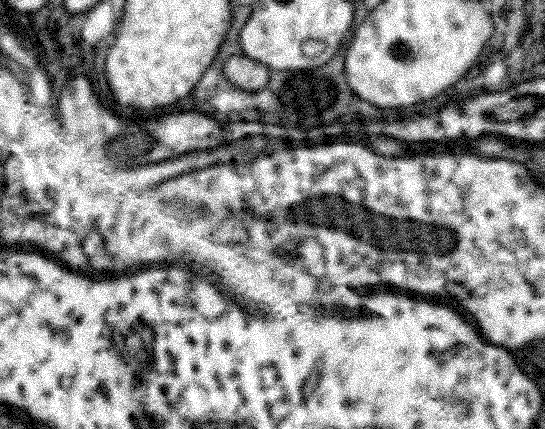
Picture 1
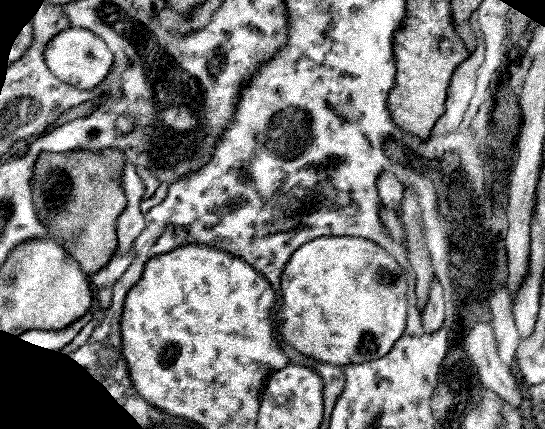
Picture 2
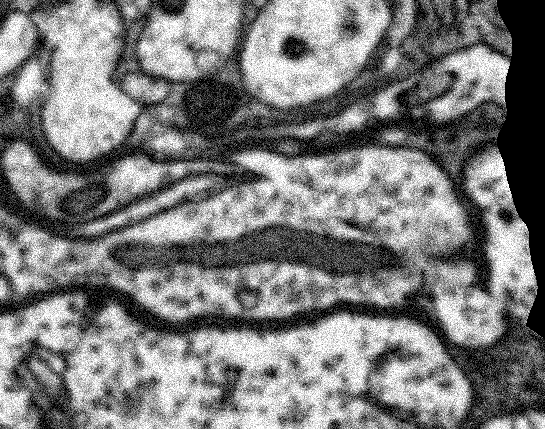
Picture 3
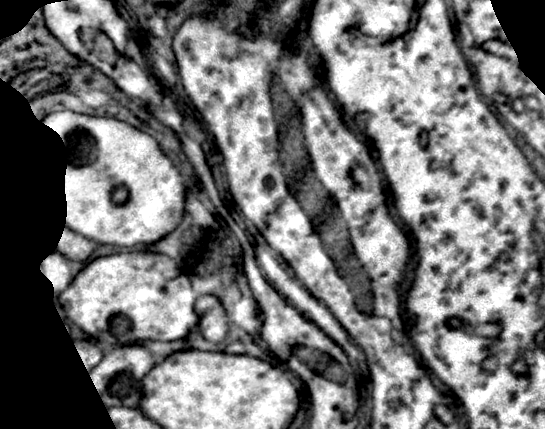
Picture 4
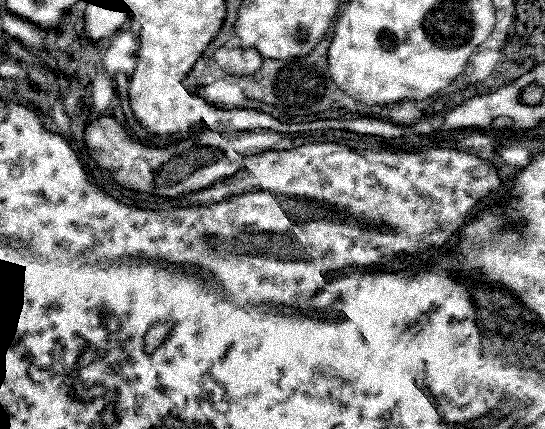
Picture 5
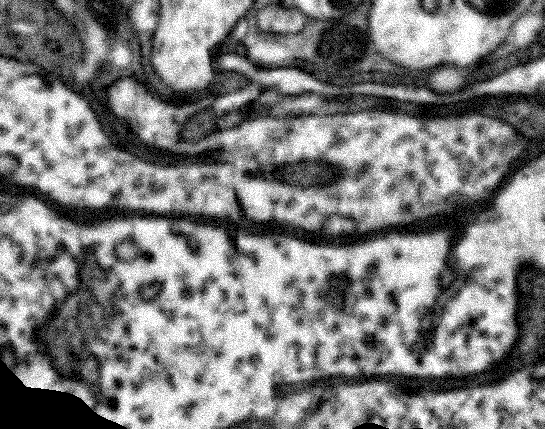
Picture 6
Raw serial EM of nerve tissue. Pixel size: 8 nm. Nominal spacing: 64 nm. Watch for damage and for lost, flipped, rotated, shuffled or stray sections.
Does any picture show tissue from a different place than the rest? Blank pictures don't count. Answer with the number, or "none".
2

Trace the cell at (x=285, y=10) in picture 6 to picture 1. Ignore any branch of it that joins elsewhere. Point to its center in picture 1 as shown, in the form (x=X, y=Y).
(x=244, y=72)

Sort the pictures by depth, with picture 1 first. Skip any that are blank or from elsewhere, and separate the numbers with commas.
1, 3, 4, 5, 6

